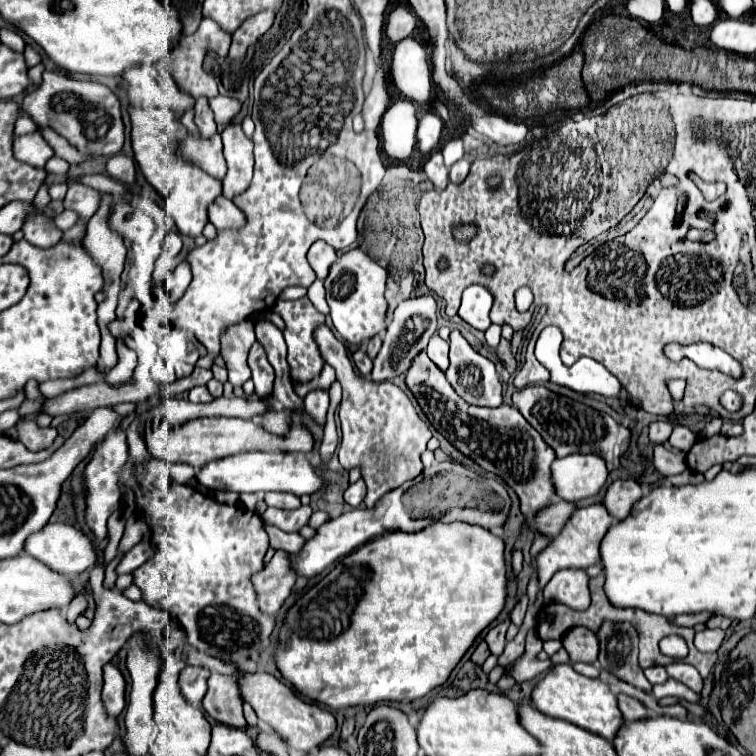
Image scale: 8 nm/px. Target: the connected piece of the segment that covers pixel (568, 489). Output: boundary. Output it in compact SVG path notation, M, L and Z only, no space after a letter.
M571 453L553 461L553 481L557 495L565 501L595 497L607 483L609 471L599 455Z

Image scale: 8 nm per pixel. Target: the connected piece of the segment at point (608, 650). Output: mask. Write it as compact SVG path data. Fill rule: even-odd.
M603 621L597 631L597 639L601 645L599 665L603 671L609 671L643 691L651 691L651 683L645 679L643 669L637 665L639 637L631 623Z

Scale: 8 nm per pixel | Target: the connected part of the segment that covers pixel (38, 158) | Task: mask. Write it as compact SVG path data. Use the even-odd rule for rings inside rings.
M35 131L31 135L23 135L23 137L15 137L13 139L13 149L15 149L15 157L31 167L43 169L45 163L53 157L53 149L41 139L41 135Z

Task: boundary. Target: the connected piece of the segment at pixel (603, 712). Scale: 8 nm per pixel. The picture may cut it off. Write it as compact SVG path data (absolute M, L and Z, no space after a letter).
M569 663L555 665L533 689L533 705L541 713L569 721L581 729L587 729L591 733L597 733L605 737L607 741L613 741L617 731L625 725L625 719L617 705L617 695L609 689L607 683L601 679L591 679L581 673L577 673Z

